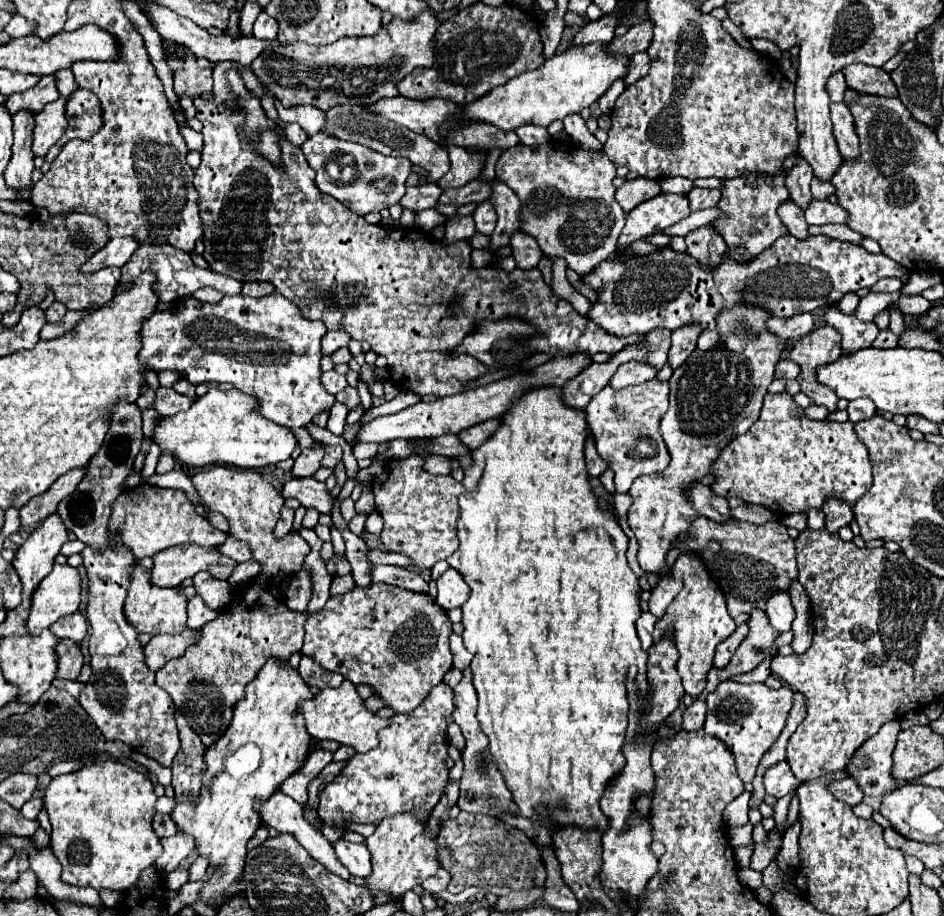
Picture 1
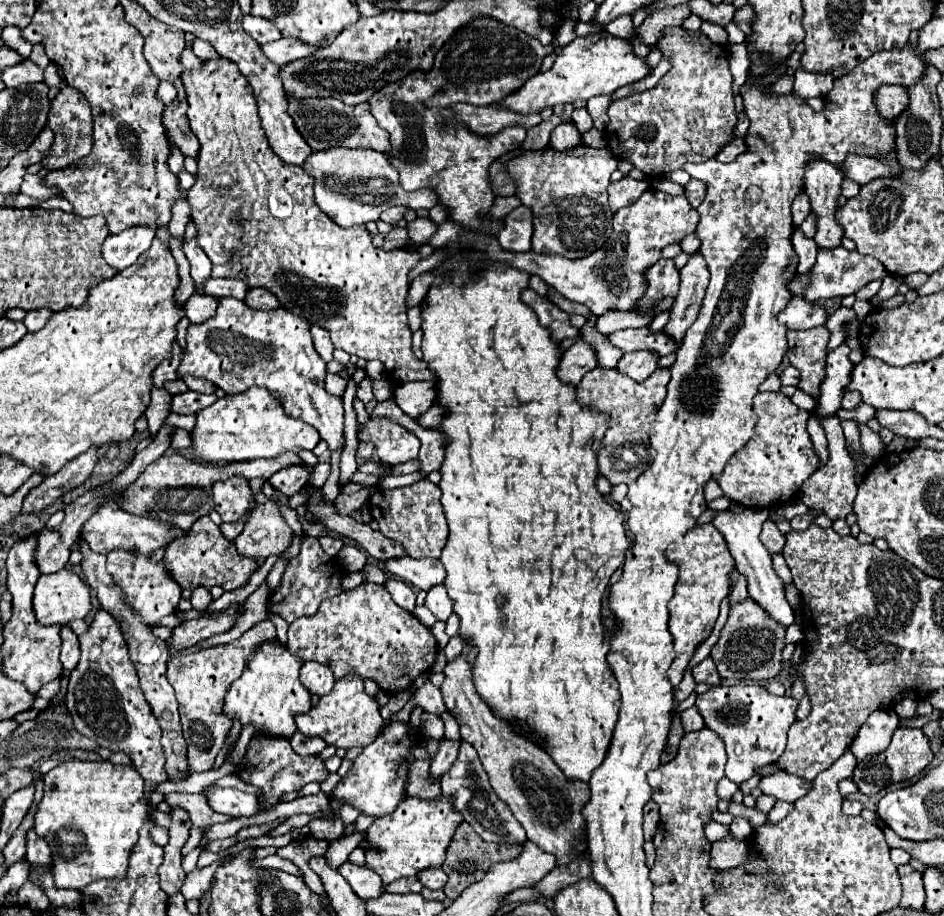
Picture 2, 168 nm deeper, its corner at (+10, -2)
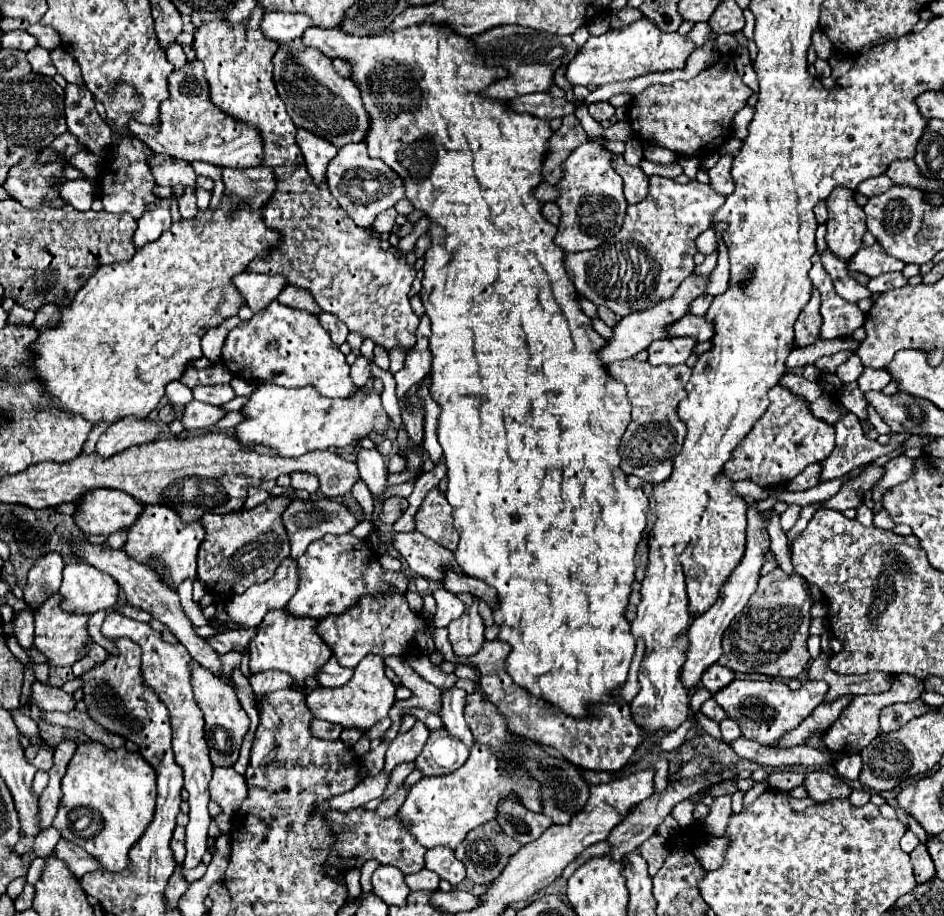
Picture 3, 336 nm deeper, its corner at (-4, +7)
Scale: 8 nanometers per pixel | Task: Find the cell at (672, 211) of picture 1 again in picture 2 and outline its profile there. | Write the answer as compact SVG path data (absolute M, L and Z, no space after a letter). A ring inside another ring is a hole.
M648 189L644 191L644 195L640 195L636 203L614 213L614 231L608 237L606 247L602 247L600 251L594 251L592 255L584 259L548 257L548 255L538 255L534 251L528 251L528 253L504 251L498 247L498 241L495 238L466 231L450 220L446 220L439 226L428 244L433 248L440 248L448 242L457 241L467 247L478 247L500 263L510 263L512 267L520 271L542 277L546 285L554 287L562 297L568 297L570 301L586 305L594 315L600 317L606 311L630 311L632 307L636 307L636 299L644 295L644 271L662 257L660 251L666 245L680 243L686 235L694 233L698 219L700 215L688 203L686 195L672 197L662 191Z

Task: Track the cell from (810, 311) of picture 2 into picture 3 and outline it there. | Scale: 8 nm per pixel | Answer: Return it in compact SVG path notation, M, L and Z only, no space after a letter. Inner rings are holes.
M820 224L816 230L818 252L814 254L814 260L812 260L814 266L810 270L810 280L822 296L822 306L820 306L820 314L824 320L822 340L830 340L840 336L850 336L858 326L864 324L864 314L856 302L848 302L836 294L830 276L826 274L826 270L822 270L822 264L818 262L818 254L826 250L824 236L826 236L826 226Z

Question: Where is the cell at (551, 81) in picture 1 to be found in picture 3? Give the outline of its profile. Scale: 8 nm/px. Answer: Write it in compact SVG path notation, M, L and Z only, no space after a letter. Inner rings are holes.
M640 18L638 22L620 28L620 30L608 30L602 36L590 36L588 42L578 50L574 60L566 68L566 80L576 86L602 86L610 82L626 82L638 76L646 76L650 72L666 72L674 68L682 68L690 52L694 50L692 42L688 42L684 36L672 32L666 34L658 30L648 18Z

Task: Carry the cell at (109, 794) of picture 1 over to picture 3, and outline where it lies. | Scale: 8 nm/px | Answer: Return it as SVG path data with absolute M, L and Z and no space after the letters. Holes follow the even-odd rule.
M100 742L80 744L62 778L62 800L52 822L62 838L84 848L104 870L130 868L128 852L154 818L156 772L140 752L110 750Z

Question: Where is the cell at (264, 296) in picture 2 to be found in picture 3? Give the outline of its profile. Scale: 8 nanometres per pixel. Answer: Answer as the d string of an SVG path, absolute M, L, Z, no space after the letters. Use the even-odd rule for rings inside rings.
M292 284L284 286L284 290L282 290L280 296L278 296L278 302L284 304L284 306L290 306L290 308L310 310L310 312L314 312L314 314L320 312L320 306L314 302L312 294L306 292L306 290L302 290L302 288L298 288L298 286L292 286Z

